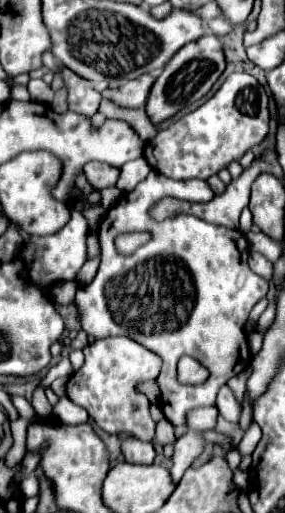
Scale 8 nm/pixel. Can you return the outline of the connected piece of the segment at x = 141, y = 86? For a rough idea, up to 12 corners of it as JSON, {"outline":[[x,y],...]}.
{"outline":[[141,75],[103,97],[121,107],[141,109],[147,103],[153,75]]}

